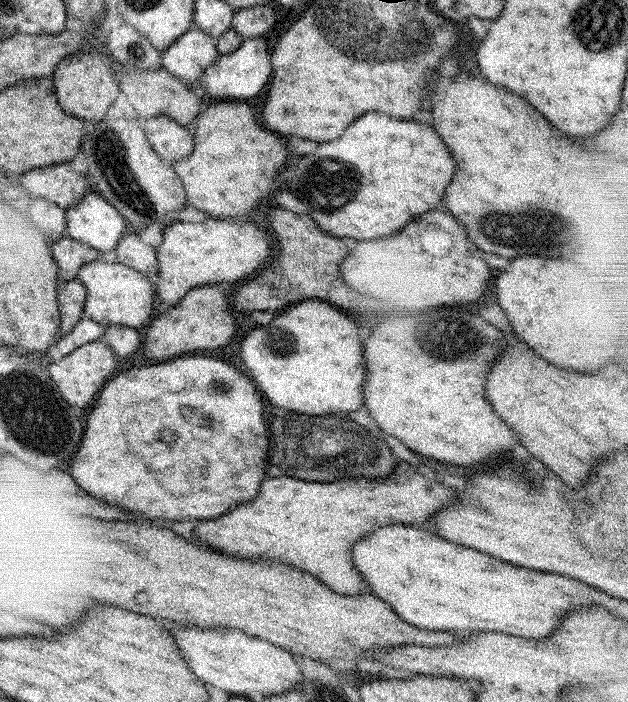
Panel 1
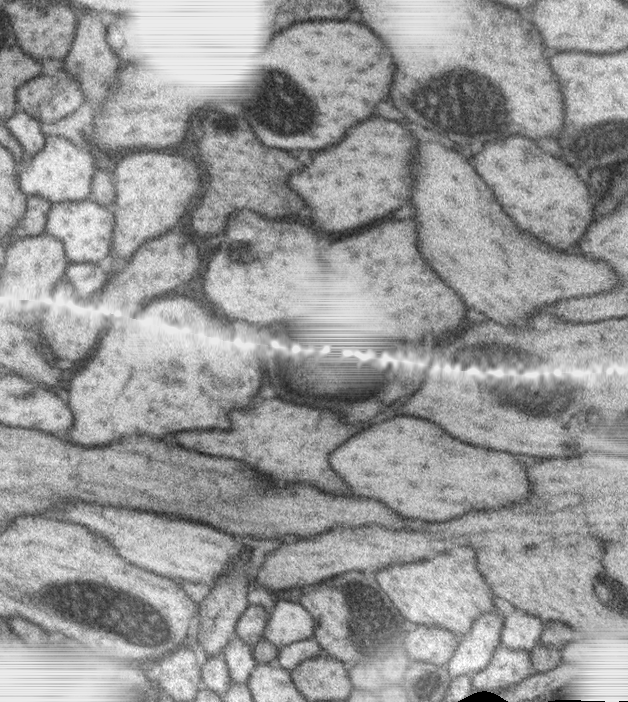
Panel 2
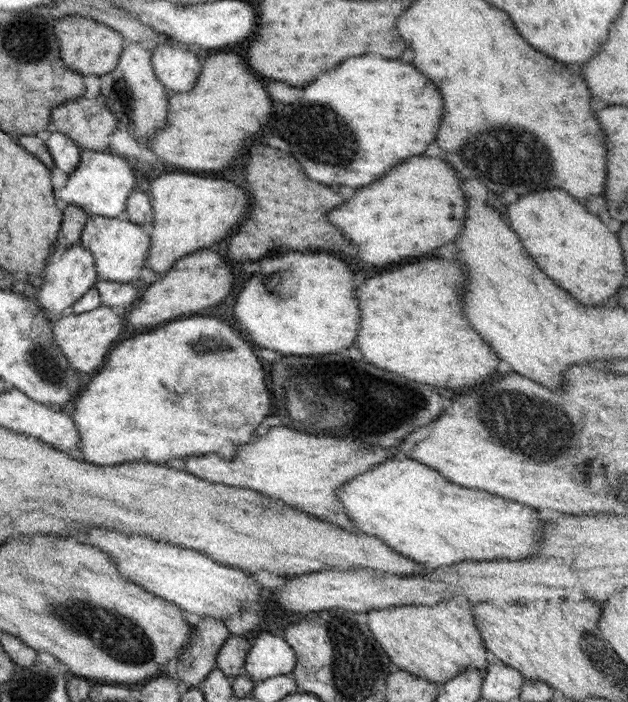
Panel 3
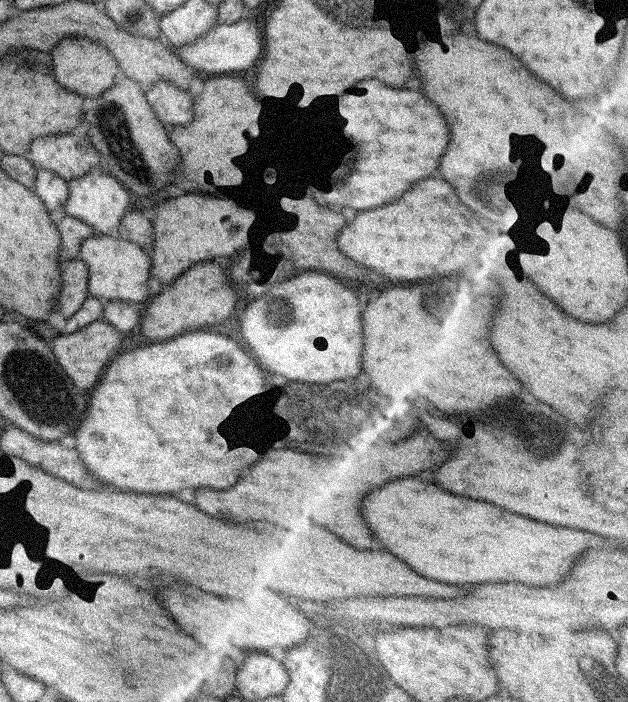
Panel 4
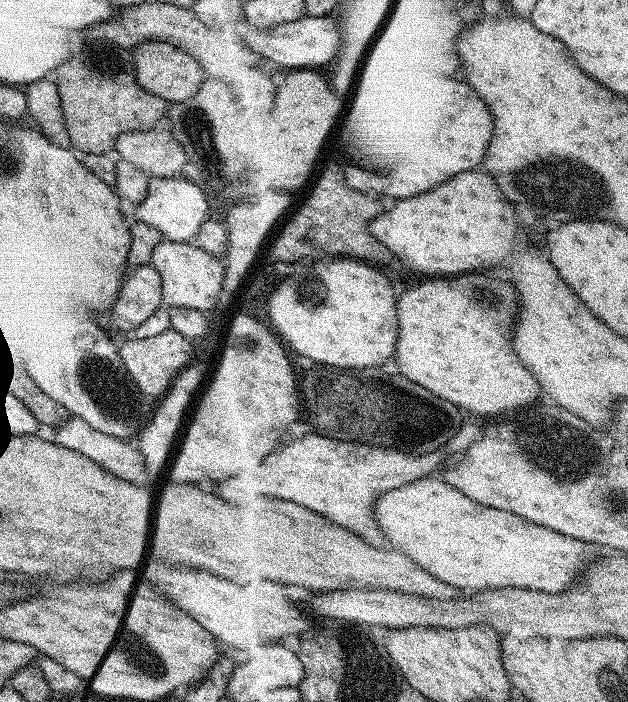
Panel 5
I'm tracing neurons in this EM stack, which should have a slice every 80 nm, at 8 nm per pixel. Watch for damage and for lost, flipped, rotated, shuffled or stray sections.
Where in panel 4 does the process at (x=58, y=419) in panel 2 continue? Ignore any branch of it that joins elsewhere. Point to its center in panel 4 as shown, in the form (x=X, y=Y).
(x=65, y=463)

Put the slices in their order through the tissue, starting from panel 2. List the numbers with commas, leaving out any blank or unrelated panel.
2, 3, 5, 4, 1

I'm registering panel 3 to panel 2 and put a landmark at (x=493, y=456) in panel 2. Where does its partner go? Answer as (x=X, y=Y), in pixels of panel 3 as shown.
(x=489, y=504)

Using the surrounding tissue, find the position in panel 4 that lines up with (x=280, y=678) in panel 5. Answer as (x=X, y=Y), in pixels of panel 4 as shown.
(x=269, y=683)

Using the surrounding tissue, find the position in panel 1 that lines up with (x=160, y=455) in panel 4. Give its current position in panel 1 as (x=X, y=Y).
(x=151, y=482)

